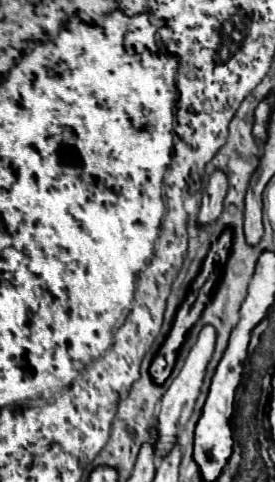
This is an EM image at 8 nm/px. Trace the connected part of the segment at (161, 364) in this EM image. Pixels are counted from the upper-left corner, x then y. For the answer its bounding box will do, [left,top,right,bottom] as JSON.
[149,354,176,385]

